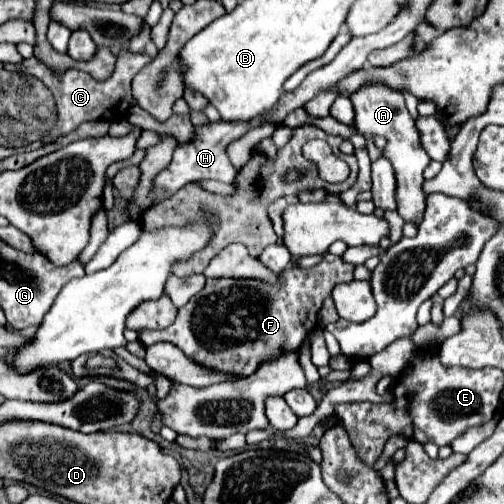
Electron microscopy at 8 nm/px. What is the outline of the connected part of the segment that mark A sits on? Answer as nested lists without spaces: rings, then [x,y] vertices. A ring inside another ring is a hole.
[[[364,85],[364,89],[352,93],[350,101],[352,101],[354,113],[356,113],[356,117],[354,117],[356,131],[364,137],[384,137],[388,141],[382,155],[392,163],[394,173],[396,173],[398,213],[404,221],[410,221],[418,227],[422,221],[422,215],[424,215],[424,207],[426,207],[424,205],[426,195],[422,191],[422,181],[424,181],[422,173],[424,173],[426,165],[430,163],[430,157],[420,143],[416,123],[406,109],[404,97],[400,93],[392,93],[392,89],[384,89],[384,85]]]

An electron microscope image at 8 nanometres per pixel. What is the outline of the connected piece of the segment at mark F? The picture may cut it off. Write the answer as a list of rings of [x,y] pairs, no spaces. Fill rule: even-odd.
[[[324,253],[322,261],[310,269],[288,265],[276,283],[260,279],[206,279],[206,287],[178,309],[178,317],[170,327],[160,331],[144,329],[138,333],[138,339],[146,347],[167,341],[200,365],[224,369],[232,375],[252,375],[280,351],[296,351],[302,345],[318,325],[322,301],[330,297],[338,283],[354,279],[354,267],[342,257]]]

